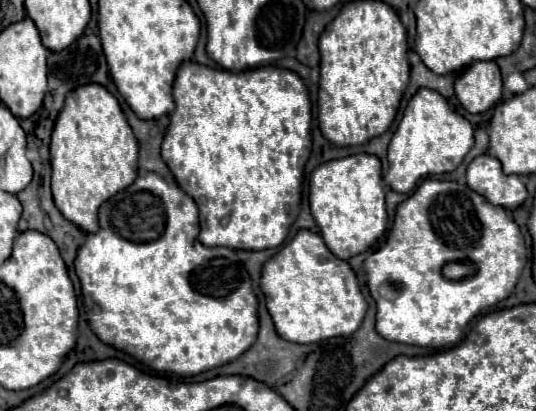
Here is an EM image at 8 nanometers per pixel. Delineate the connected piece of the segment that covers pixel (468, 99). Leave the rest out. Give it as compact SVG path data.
M473 63L455 81L457 101L469 113L485 113L502 97L503 79L497 63Z

